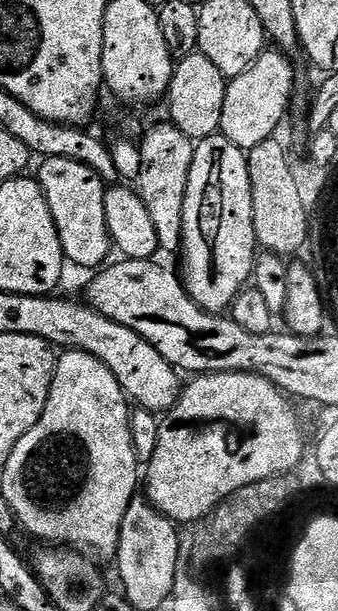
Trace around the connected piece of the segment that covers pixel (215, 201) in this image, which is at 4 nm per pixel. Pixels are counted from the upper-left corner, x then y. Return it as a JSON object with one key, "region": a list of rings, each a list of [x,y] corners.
{"region":[[[219,133],[201,139],[196,143],[194,161],[190,165],[190,181],[186,181],[186,205],[182,213],[184,288],[203,311],[224,313],[229,310],[228,303],[232,303],[230,318],[242,325],[246,333],[271,335],[274,313],[262,293],[258,293],[254,285],[249,285],[257,254],[247,154]]]}

